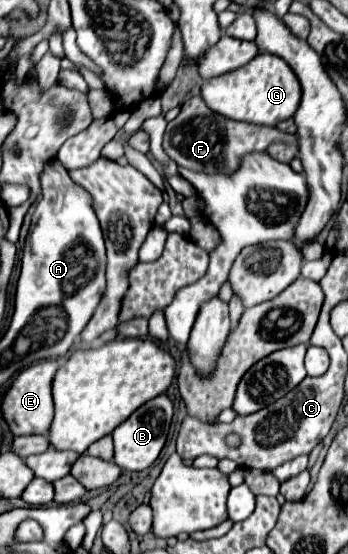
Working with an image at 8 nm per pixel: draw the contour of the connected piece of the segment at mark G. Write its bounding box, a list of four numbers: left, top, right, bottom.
[201,52,301,126]

